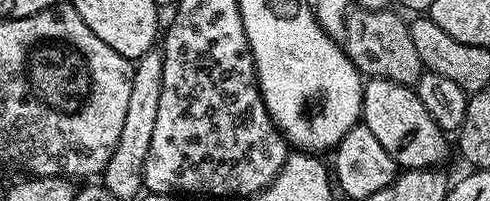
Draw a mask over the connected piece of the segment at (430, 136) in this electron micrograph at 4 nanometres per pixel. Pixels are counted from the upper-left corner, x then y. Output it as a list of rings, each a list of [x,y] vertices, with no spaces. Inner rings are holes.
[[[368,78],[364,84],[364,95],[362,96],[362,125],[370,128],[390,152],[397,167],[404,170],[426,170],[439,167],[440,162],[448,158],[448,142],[445,131],[434,124],[430,112],[426,112],[422,100],[418,100],[415,89],[410,86],[403,86],[394,80],[382,80],[381,78]]]

